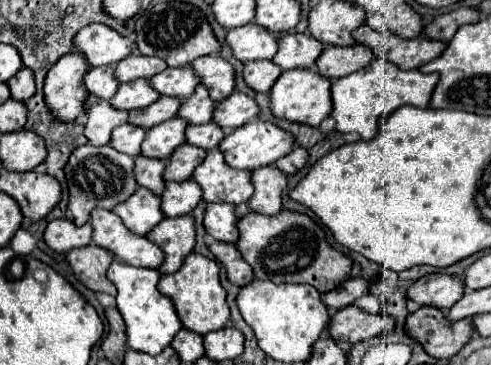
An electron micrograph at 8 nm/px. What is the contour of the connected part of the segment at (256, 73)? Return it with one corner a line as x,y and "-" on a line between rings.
258,60
258,62
246,62
244,64
244,82
254,90
266,94
274,80
280,76
280,68
274,68
270,60

